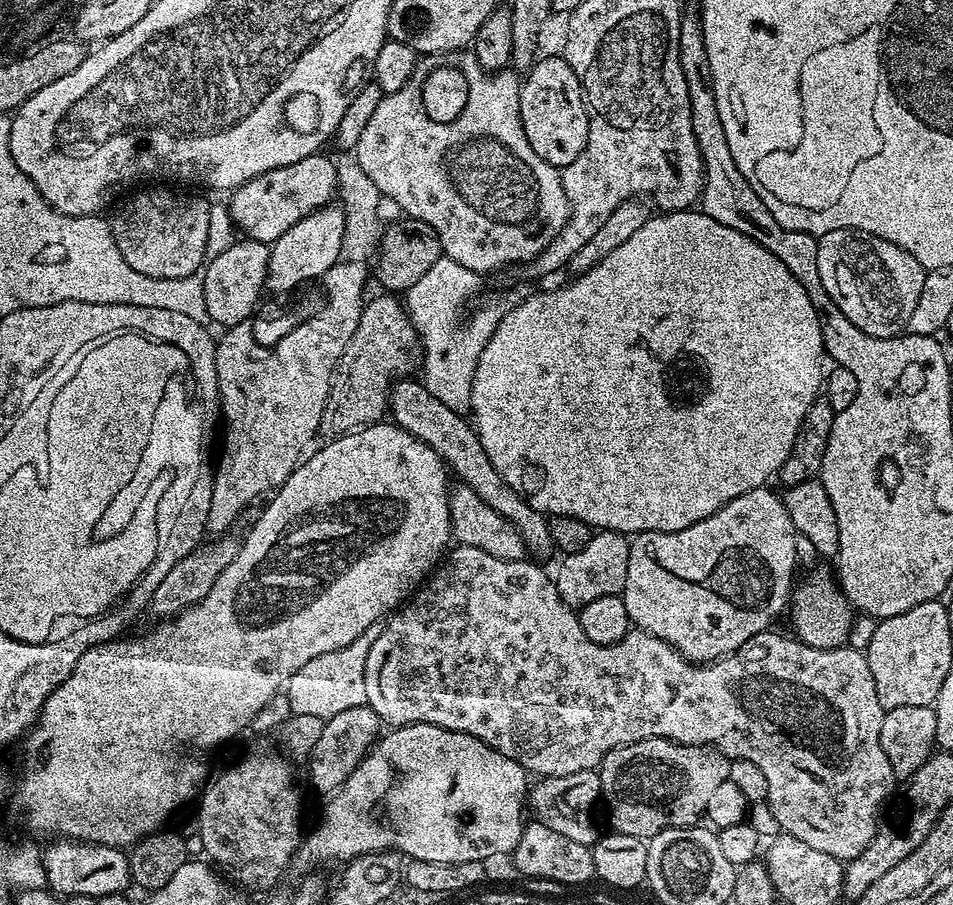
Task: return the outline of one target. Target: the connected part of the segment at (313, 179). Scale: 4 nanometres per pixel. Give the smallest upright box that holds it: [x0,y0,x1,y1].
[227,154,338,245]

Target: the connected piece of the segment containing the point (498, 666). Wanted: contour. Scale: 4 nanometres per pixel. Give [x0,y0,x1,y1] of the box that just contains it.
[365,544,898,862]

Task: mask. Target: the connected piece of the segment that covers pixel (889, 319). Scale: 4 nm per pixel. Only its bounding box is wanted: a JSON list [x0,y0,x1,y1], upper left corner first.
[818,228,926,338]

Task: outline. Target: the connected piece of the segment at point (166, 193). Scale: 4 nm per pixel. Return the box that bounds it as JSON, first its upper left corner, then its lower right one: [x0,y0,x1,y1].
[110,186,212,278]

